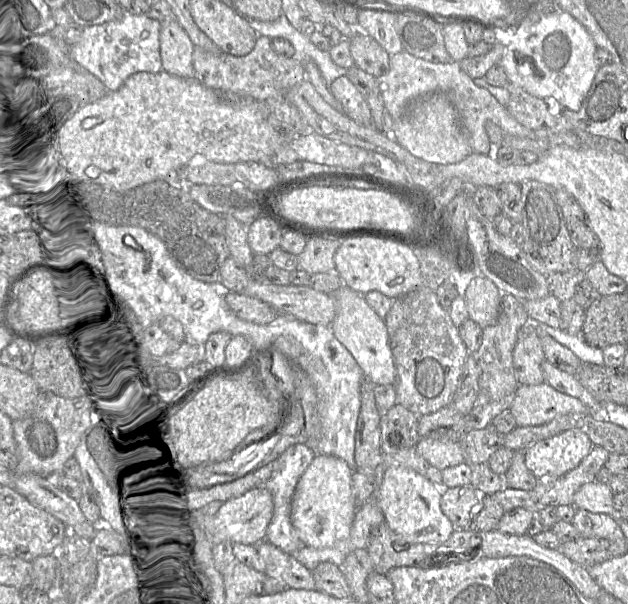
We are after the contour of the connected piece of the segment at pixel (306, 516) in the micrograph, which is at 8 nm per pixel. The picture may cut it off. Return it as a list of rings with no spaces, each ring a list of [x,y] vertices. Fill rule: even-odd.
[[[317,454],[300,477],[292,497],[291,522],[306,546],[326,548],[349,536],[356,514],[351,488],[353,471],[341,458]]]

